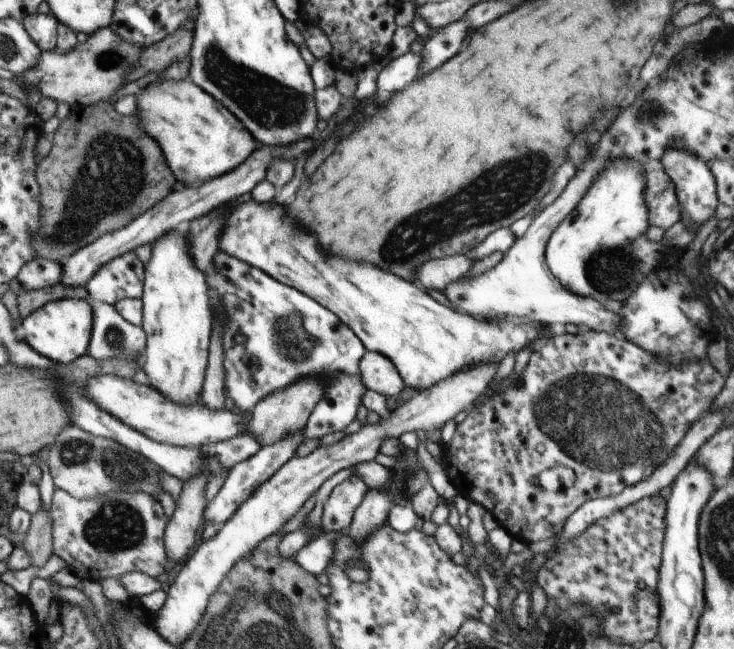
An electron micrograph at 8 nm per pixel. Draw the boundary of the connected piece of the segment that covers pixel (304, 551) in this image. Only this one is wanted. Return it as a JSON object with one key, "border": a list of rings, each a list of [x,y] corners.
{"border":[[[322,530],[320,536],[297,552],[294,557],[296,564],[314,576],[326,572],[332,556],[334,556],[334,540],[338,540],[342,533],[336,532],[336,530],[332,530],[332,532]]]}

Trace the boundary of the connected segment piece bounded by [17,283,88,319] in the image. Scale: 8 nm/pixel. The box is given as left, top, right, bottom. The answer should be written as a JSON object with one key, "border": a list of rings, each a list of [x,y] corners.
{"border":[[[62,283],[54,286],[26,291],[17,298],[18,311],[20,318],[28,318],[35,310],[48,302],[62,300],[64,298],[84,298],[88,299],[88,292],[84,286],[64,286]]]}

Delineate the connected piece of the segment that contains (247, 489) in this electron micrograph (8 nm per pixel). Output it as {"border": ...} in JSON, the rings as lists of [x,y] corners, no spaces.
{"border":[[[304,431],[294,432],[292,436],[286,436],[284,440],[278,440],[276,444],[270,444],[270,446],[261,446],[258,452],[254,456],[247,458],[236,464],[230,469],[230,473],[224,485],[220,488],[216,497],[212,498],[208,502],[208,506],[204,508],[204,525],[206,524],[220,524],[225,523],[235,512],[256,492],[257,488],[260,488],[261,484],[264,484],[267,480],[270,480],[286,462],[288,462],[294,456],[297,456],[296,450],[298,446],[305,441]]]}

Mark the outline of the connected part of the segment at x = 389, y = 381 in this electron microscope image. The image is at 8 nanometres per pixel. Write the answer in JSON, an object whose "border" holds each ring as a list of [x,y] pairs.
{"border":[[[366,351],[359,364],[362,384],[387,398],[396,397],[405,385],[400,373],[388,358],[374,351]]]}

